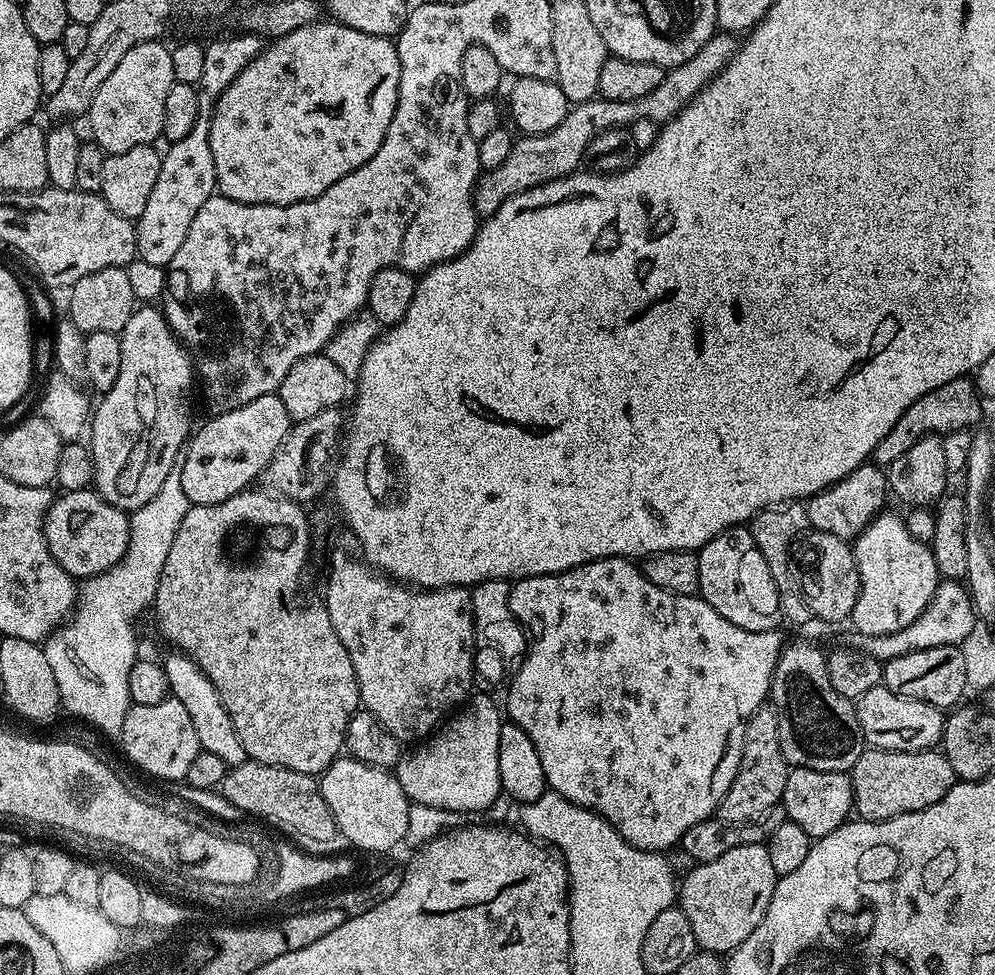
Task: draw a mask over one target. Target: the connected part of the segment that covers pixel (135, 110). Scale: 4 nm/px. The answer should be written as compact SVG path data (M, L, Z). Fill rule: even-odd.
M147 40L122 54L122 62L114 66L106 82L94 94L94 102L90 102L90 110L86 114L88 128L92 131L91 139L105 154L122 154L122 150L134 150L134 146L143 144L155 145L162 136L162 113L166 94L170 94L170 86L176 83L174 66L170 63L169 45L160 40Z

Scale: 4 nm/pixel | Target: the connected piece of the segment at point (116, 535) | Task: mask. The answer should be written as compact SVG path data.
M92 488L64 492L53 499L44 519L44 537L58 566L73 578L97 576L110 570L128 549L130 516L106 502Z

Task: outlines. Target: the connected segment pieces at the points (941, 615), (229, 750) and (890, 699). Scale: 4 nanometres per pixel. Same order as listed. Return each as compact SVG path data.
M944 580L936 588L934 598L930 598L926 610L922 610L922 614L914 618L914 622L910 622L906 630L898 630L894 634L885 636L862 634L852 630L849 631L846 644L849 648L862 650L883 662L898 658L902 654L910 654L914 650L930 650L930 646L950 646L951 644L960 646L977 623L978 617L968 588L955 580Z
M172 650L169 653L169 656L163 657L162 660L168 690L171 699L182 702L182 707L190 713L190 722L194 722L194 731L198 734L201 749L222 758L222 762L226 762L229 768L247 760L246 746L242 746L238 739L238 730L234 730L234 722L230 722L230 714L226 706L222 706L222 698L210 678L183 652Z
M881 686L866 690L866 694L855 701L855 705L865 745L899 752L927 752L940 744L944 733L945 713L926 702L902 698L889 688Z

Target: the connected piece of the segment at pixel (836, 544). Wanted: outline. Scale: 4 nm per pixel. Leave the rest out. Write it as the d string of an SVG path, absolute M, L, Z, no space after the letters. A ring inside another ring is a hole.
M815 530L805 532L794 545L794 572L798 577L800 594L817 621L829 620L830 623L836 624L839 620L847 621L851 617L860 589L860 575L856 569L856 554L849 541L825 532Z

